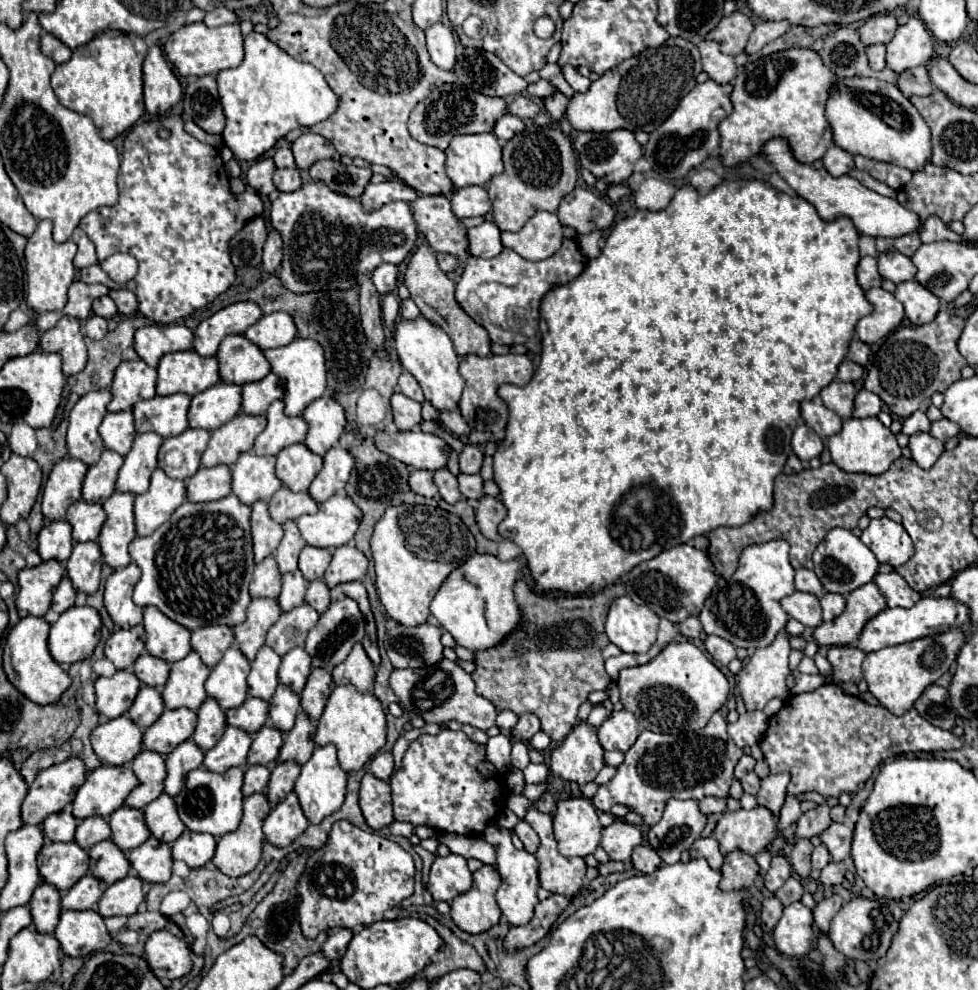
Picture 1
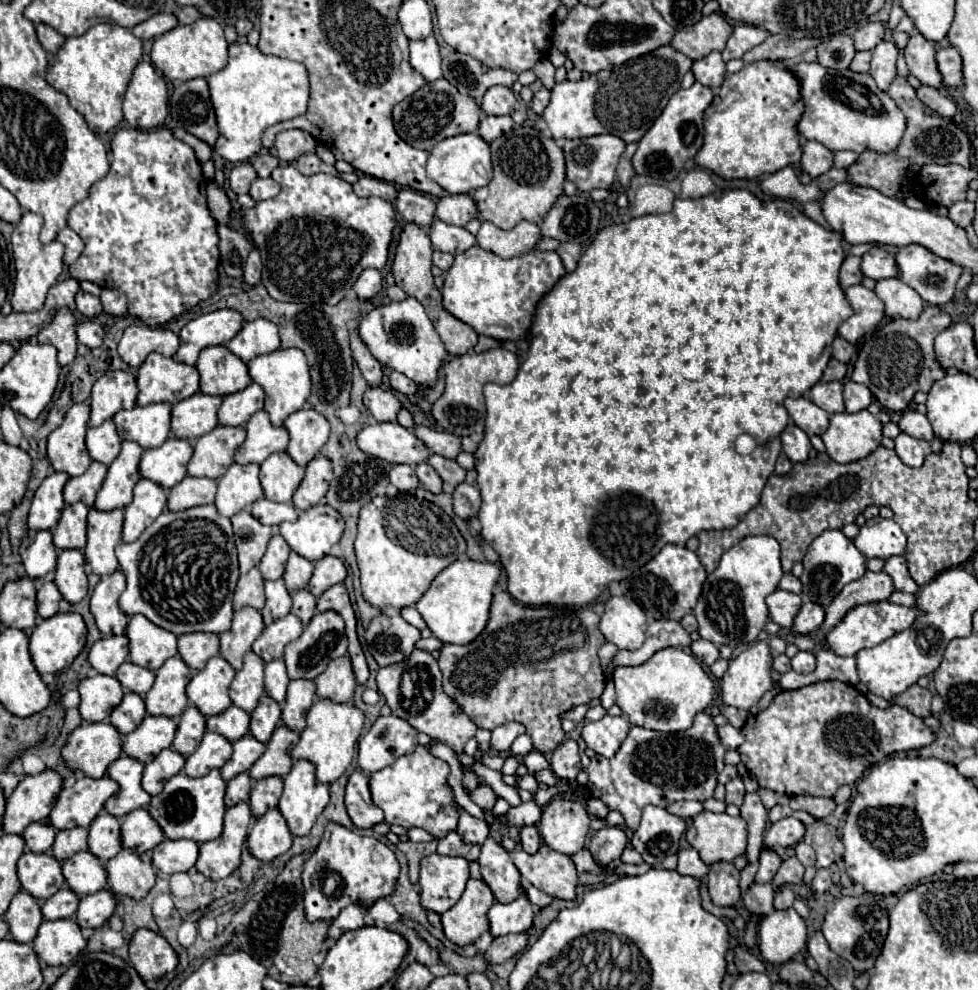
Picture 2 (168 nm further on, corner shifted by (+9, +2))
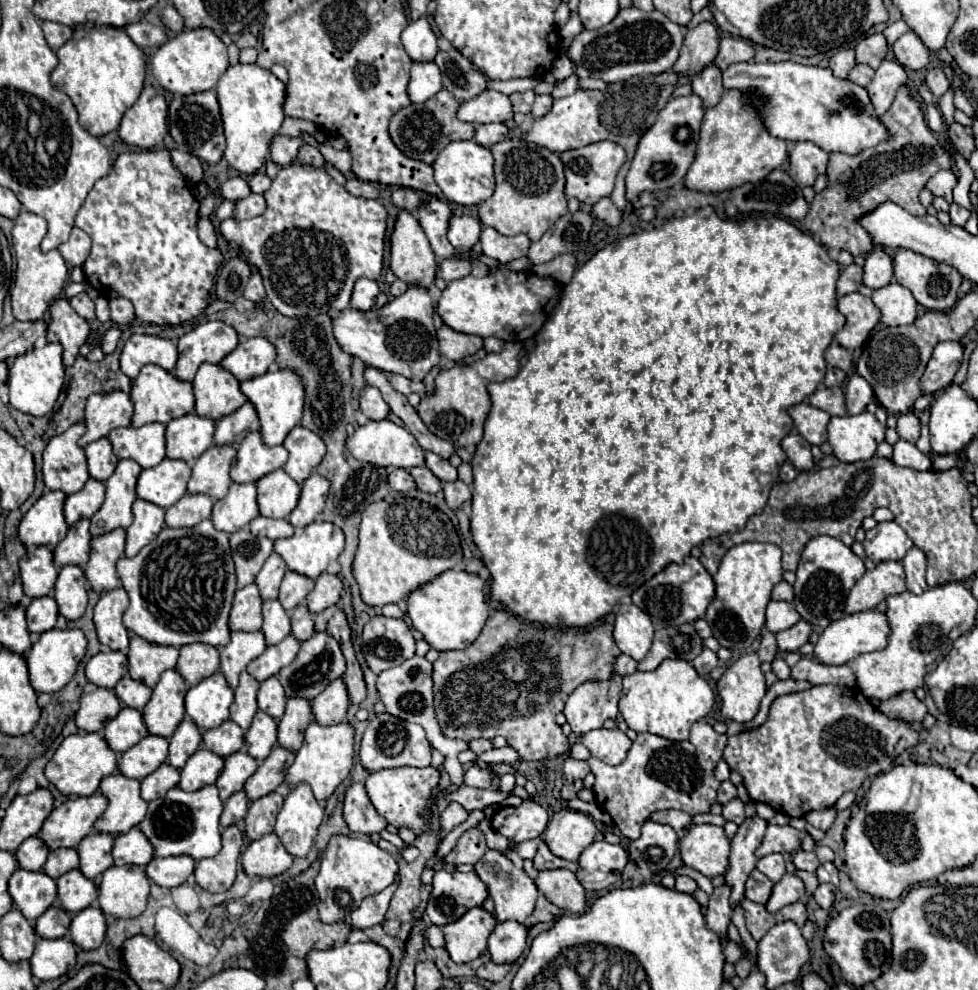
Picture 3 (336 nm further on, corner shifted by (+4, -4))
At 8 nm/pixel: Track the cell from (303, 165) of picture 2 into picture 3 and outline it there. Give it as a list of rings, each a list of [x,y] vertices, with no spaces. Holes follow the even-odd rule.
[[[302,146],[300,152],[298,152],[298,160],[302,164],[310,164],[310,166],[316,166],[316,168],[324,168],[324,158],[322,158],[320,150],[314,148],[314,146]]]

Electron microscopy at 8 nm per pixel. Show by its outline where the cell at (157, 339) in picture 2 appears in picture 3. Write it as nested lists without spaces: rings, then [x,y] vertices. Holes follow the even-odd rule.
[[[134,334],[126,340],[122,354],[120,354],[120,370],[134,380],[142,366],[156,364],[164,370],[172,370],[178,360],[178,350],[170,340],[158,336],[144,336]]]

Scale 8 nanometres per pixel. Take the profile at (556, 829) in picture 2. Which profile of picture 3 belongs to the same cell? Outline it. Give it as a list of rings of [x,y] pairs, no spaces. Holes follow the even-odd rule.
[[[574,810],[556,812],[548,822],[546,834],[542,834],[552,854],[564,860],[578,860],[582,850],[594,842],[594,836],[596,826],[592,818]]]

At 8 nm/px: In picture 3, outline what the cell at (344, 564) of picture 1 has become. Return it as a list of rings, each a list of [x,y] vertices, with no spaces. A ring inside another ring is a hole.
[[[324,572],[316,580],[314,590],[306,598],[306,602],[308,602],[306,606],[308,606],[310,614],[318,614],[318,612],[326,610],[328,606],[336,604],[340,600],[340,592],[342,592],[342,580],[338,576],[332,576],[332,574]]]

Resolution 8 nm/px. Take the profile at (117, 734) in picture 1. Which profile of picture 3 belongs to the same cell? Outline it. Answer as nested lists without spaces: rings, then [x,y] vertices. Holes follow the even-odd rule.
[[[78,732],[72,736],[66,736],[64,742],[58,746],[54,756],[44,768],[44,776],[58,788],[64,796],[88,796],[98,790],[98,784],[102,778],[114,774],[118,770],[116,766],[116,754],[110,750],[102,734],[88,734]]]

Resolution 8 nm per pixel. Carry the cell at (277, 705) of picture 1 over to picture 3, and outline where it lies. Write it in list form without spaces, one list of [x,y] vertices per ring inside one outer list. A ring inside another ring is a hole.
[[[258,710],[248,732],[244,734],[246,752],[260,764],[270,754],[274,744],[276,744],[276,720]]]

